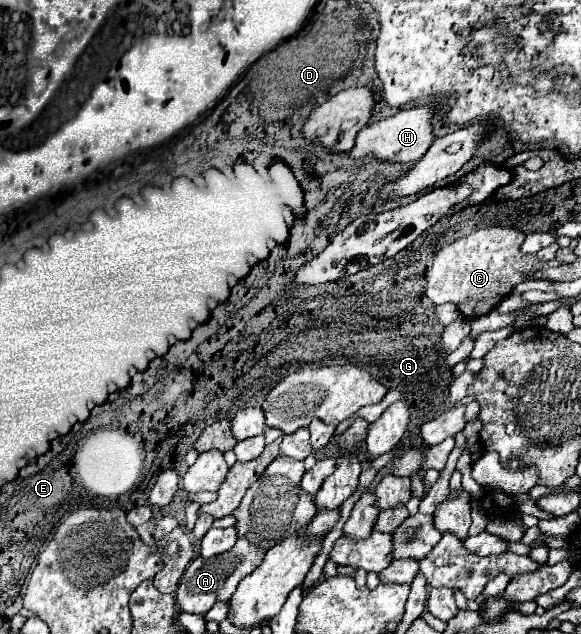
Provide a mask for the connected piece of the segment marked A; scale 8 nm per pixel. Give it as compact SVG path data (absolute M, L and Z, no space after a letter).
M239 538L237 544L219 554L219 556L213 556L213 558L195 558L185 574L181 576L179 584L177 584L177 596L175 596L175 602L179 606L181 612L191 612L191 614L205 614L207 610L211 610L211 606L215 602L229 602L239 580L243 580L247 574L251 574L263 560L265 556L265 550L259 552L259 548L255 548L253 544L249 544L245 538Z

